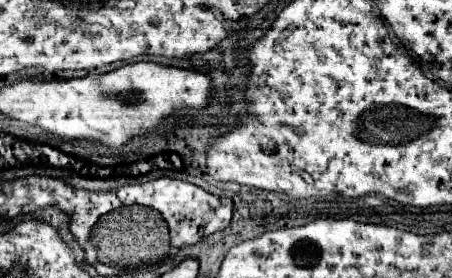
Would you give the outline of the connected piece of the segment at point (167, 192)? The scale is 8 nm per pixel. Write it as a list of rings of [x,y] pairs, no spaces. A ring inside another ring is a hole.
[[[159,178],[145,184],[135,186],[123,186],[119,192],[95,192],[91,195],[91,202],[101,212],[110,212],[117,206],[129,206],[129,204],[145,204],[161,212],[165,222],[171,230],[171,246],[183,248],[193,246],[197,238],[207,238],[215,232],[221,232],[229,226],[233,216],[233,200],[231,198],[217,198],[209,192],[205,192],[199,186],[193,186],[189,182],[171,180],[171,178]]]

